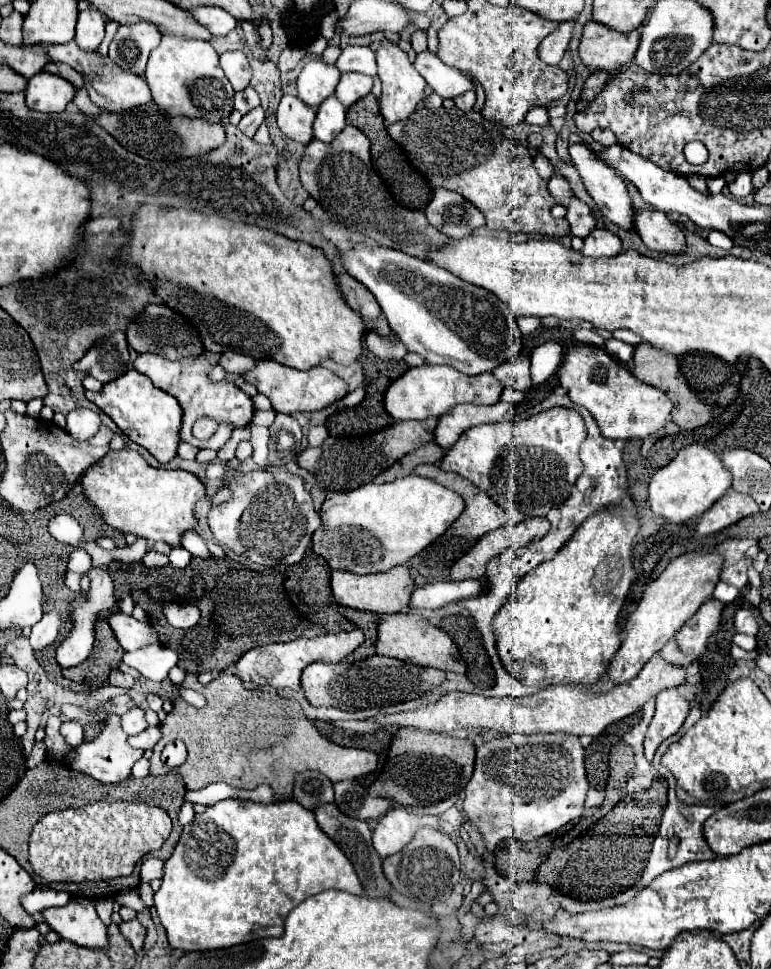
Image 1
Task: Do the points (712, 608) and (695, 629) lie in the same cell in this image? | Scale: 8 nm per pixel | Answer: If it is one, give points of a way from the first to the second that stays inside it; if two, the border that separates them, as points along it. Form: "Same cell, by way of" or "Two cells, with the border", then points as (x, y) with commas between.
Same cell, by way of (698, 630)

